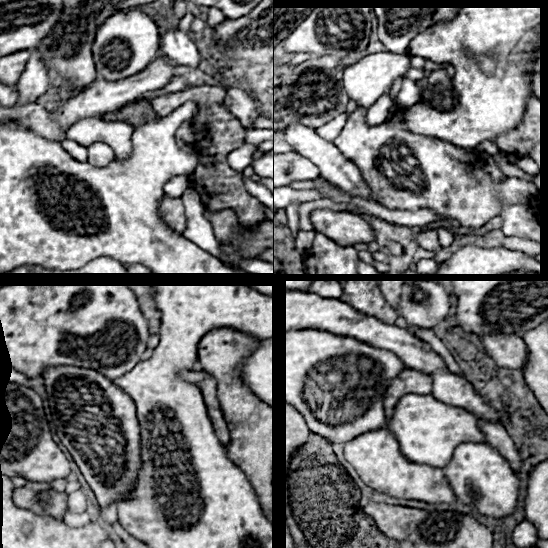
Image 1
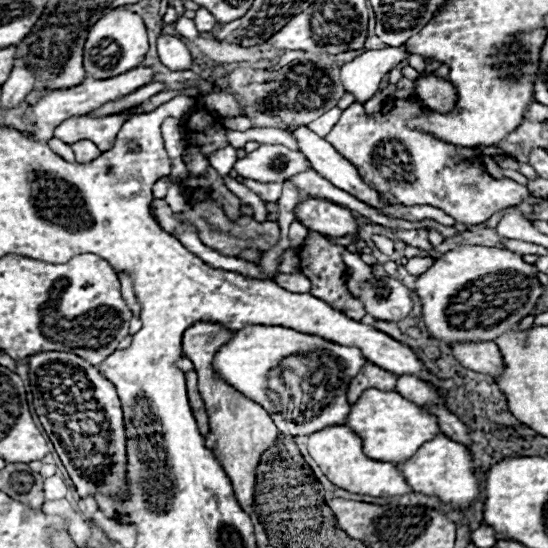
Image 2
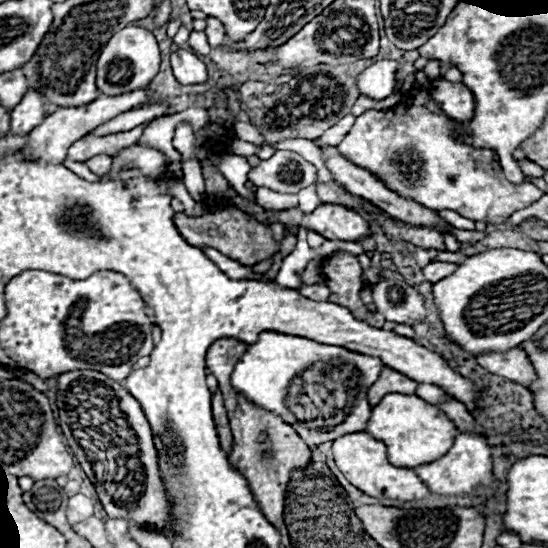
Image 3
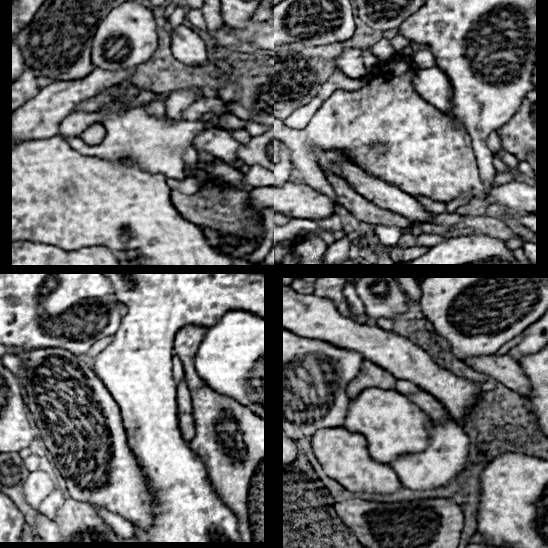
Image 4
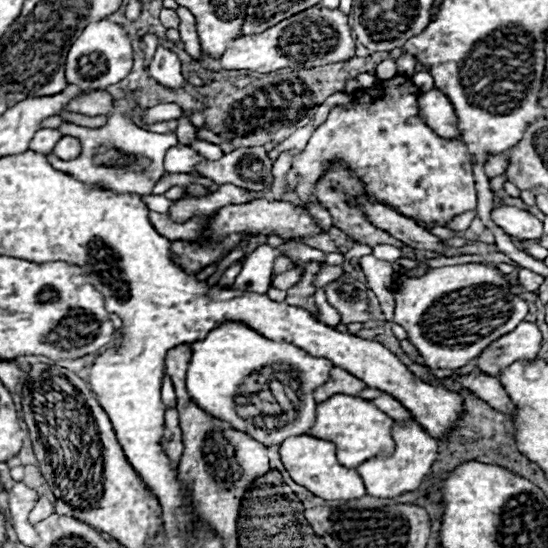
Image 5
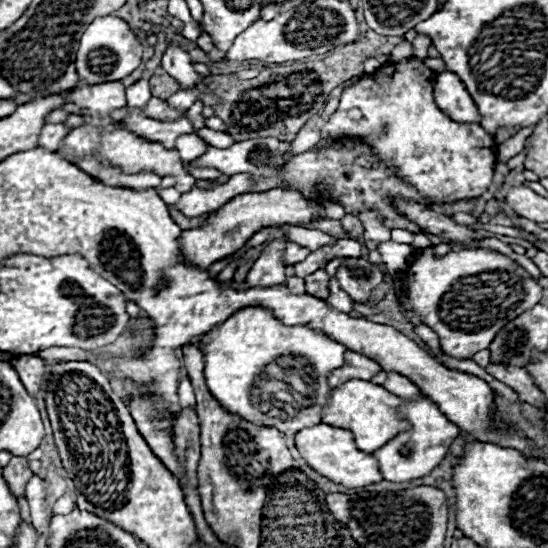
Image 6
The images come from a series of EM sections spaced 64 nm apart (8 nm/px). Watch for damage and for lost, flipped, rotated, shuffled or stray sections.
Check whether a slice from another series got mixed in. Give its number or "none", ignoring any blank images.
none

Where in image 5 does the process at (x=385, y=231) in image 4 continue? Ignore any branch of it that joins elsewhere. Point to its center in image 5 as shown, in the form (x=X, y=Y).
(x=390, y=253)

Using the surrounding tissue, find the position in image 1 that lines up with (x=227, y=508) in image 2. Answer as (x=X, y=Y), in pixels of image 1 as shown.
(x=250, y=519)

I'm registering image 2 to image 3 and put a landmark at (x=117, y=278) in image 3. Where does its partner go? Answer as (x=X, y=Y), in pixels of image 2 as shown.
(x=97, y=262)

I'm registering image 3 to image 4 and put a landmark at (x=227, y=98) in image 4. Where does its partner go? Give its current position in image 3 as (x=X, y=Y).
(x=230, y=120)

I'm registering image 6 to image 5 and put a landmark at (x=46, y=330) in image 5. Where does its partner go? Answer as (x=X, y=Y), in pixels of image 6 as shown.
(x=64, y=325)

